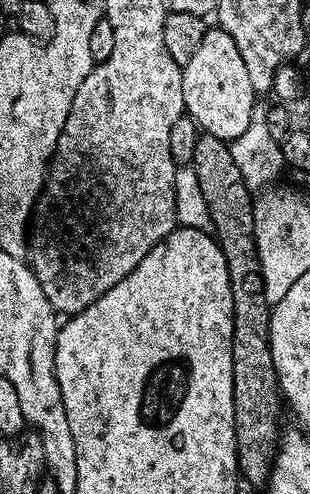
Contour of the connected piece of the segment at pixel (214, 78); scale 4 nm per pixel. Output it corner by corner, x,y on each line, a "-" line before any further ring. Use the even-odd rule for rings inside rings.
209,28
190,63
182,68
182,99
187,116
195,119
203,132
218,139
229,143
238,139
250,127
258,94
250,87
250,74
246,72
246,63
242,63
242,55
238,55
238,47
234,47
234,39
224,29

